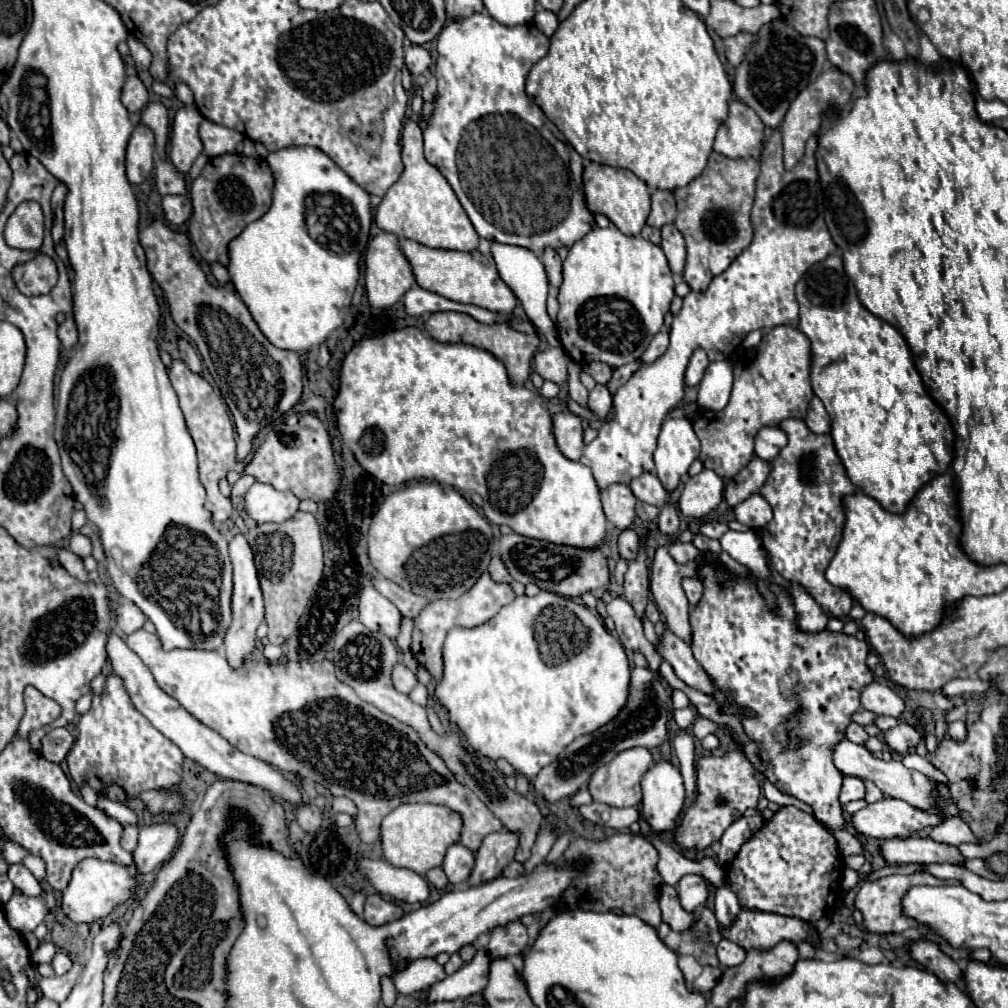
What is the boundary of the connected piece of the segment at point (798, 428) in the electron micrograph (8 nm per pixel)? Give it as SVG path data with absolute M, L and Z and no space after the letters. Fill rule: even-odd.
M786 419L780 423L780 429L788 435L788 445L778 453L778 457L772 461L772 471L766 479L766 483L760 489L760 495L772 505L773 518L766 525L768 533L762 533L762 543L768 549L770 565L788 581L802 585L816 601L834 617L846 617L852 609L852 597L846 589L834 587L826 581L824 573L842 541L842 529L846 523L846 509L844 509L844 497L858 493L858 489L852 485L852 481L846 477L846 471L842 467L842 461L834 449L830 435L816 435L812 433L802 419Z

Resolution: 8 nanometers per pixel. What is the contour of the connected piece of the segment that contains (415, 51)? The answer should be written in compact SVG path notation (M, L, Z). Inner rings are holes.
M412 45L406 51L404 59L406 59L406 69L412 73L412 77L426 73L428 67L430 67L430 61L432 61L430 53L424 47L420 47L420 45Z

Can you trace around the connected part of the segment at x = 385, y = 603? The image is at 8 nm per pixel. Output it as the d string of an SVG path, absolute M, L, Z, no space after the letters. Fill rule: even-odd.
M372 585L360 593L358 621L370 631L384 633L386 637L396 639L400 631L400 619L402 615L398 613L396 605L388 601L382 593L378 593Z

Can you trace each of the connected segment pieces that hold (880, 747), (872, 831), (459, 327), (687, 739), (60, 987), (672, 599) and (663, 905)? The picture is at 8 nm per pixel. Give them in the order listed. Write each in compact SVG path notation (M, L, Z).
M870 737L870 739L868 739L868 743L866 743L866 747L868 747L868 751L870 751L870 753L874 753L874 755L878 755L878 753L880 753L880 757L882 757L882 759L890 759L890 755L888 755L888 751L886 751L886 747L884 747L884 743L882 743L880 739Z
M886 797L854 813L852 823L858 833L882 841L882 839L898 839L898 837L906 839L928 827L932 821L928 813L908 805L906 801Z
M446 311L446 313L432 313L424 327L430 333L430 337L434 337L440 343L468 343L468 345L474 345L478 349L484 349L484 351L492 353L498 361L502 361L506 365L508 377L514 385L524 385L528 381L530 363L532 363L532 357L534 357L534 353L540 345L538 333L536 333L532 323L484 325L484 323L478 323L476 319L472 319L470 315Z
M682 729L682 733L674 739L674 751L680 763L680 773L684 777L686 789L686 807L692 805L696 793L696 777L694 777L694 737Z
M74 961L72 969L70 969L68 973L64 973L64 975L60 975L60 977L52 977L52 979L40 977L38 987L40 987L42 995L44 995L44 997L50 997L50 999L54 999L54 1001L58 1001L58 1003L64 1001L64 999L68 997L70 989L74 987L74 983L78 981L82 969L84 969L84 965L82 965L80 961Z
M660 547L656 549L656 557L652 563L652 573L650 573L650 591L654 595L654 601L662 613L662 617L666 619L666 627L678 635L682 641L686 641L688 645L692 643L692 625L690 625L690 603L686 599L686 593L680 585L680 579L684 577L697 578L698 566L695 562L680 565L668 555L668 547Z
M662 885L660 889L660 909L662 909L662 921L668 923L678 933L688 931L696 925L694 913L688 913L682 909L676 889L670 885Z

